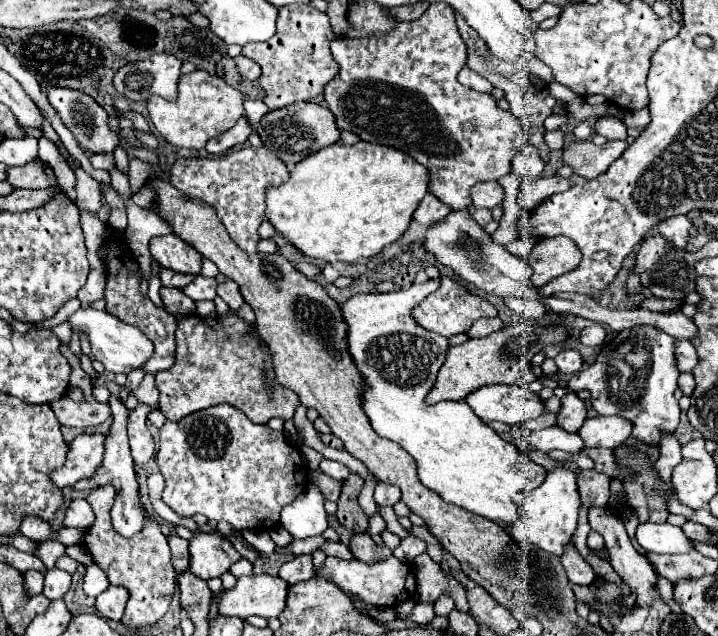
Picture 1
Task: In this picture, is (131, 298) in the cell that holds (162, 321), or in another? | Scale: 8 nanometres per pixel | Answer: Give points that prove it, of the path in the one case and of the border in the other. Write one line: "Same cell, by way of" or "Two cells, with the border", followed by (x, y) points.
Same cell, by way of (148, 311)

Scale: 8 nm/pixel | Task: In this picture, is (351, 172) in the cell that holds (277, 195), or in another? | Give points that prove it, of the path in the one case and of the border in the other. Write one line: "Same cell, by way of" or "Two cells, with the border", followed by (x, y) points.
Same cell, by way of (311, 191)

